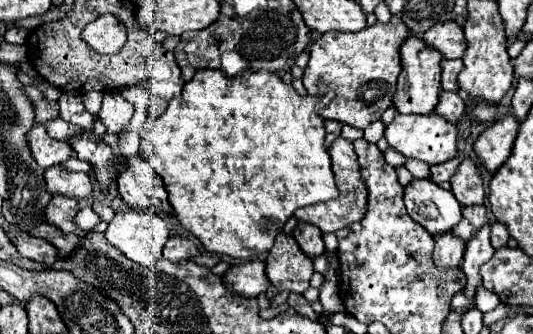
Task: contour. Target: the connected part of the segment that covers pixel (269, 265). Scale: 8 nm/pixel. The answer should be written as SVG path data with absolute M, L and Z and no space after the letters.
M278 234L266 256L266 276L272 282L272 288L268 288L266 296L272 300L282 290L302 294L310 288L312 274L312 260L304 256L294 236Z

